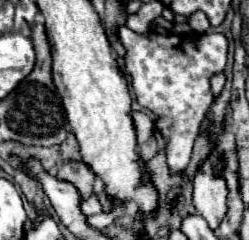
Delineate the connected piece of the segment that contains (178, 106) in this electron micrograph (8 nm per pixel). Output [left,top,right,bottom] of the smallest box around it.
[118,25,228,173]

